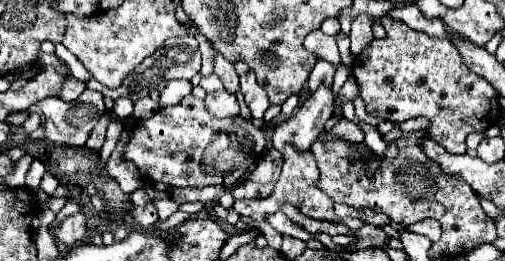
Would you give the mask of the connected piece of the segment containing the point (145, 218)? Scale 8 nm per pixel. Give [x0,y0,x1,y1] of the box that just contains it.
[129,203,157,227]

